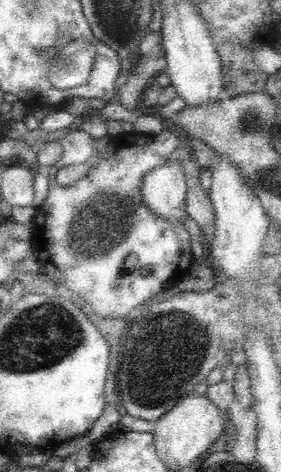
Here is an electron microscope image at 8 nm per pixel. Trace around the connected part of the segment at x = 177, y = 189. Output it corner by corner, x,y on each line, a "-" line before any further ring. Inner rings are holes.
176,156
166,164
151,169
141,183
142,202
154,214
167,220
183,222
186,211
186,176

